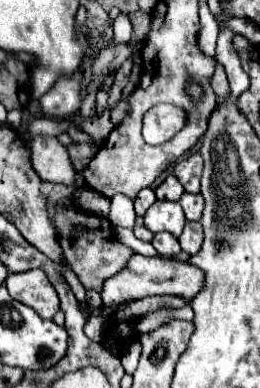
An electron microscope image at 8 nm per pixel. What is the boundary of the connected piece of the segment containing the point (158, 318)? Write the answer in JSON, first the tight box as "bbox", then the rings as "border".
{"bbox":[136,304,194,334],"border":[[[186,304],[184,308],[178,309],[164,308],[154,312],[149,312],[140,317],[136,323],[136,327],[140,334],[143,334],[157,329],[172,319],[192,320],[192,316],[194,316],[194,314],[192,314],[190,304]]]}

